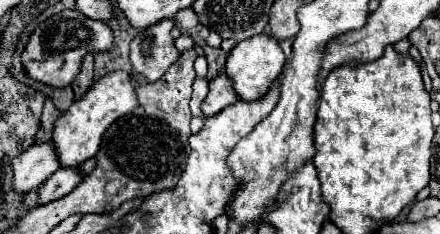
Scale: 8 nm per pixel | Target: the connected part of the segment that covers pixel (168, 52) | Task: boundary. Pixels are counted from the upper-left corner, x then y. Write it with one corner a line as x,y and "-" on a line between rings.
163,19
151,25
151,29
143,29
143,33
137,33
131,41
129,57
133,71
141,73
147,83
155,83
159,77
163,77
181,55
171,35
173,27
175,19

